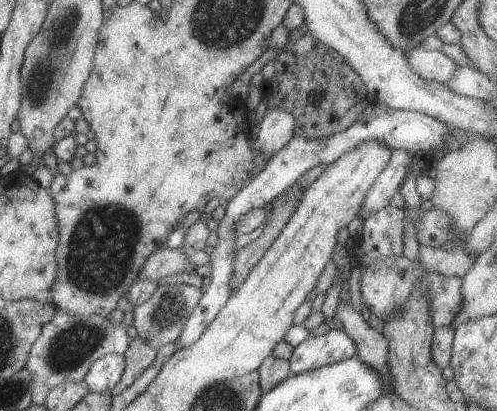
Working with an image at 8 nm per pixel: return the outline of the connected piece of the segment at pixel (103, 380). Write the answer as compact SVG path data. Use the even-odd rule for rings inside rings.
M106 354L89 367L83 380L90 392L106 394L121 380L124 368L124 355Z

